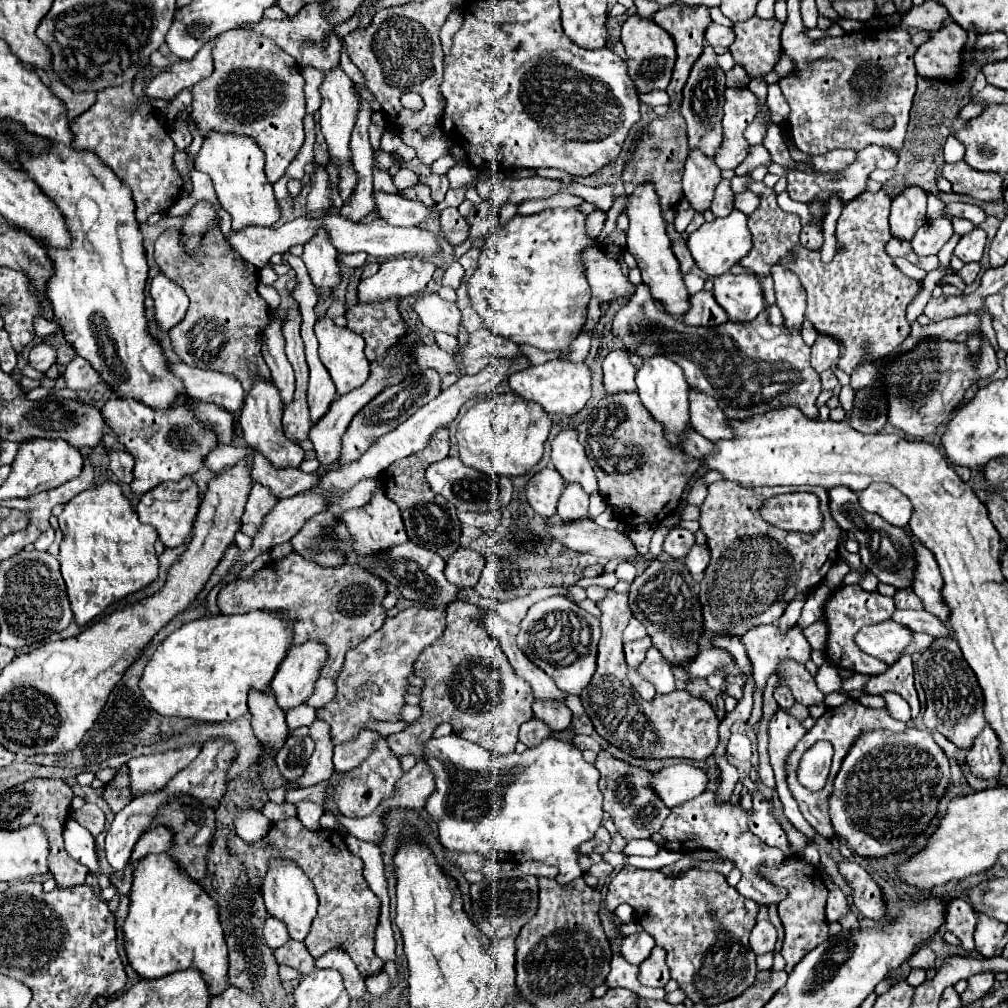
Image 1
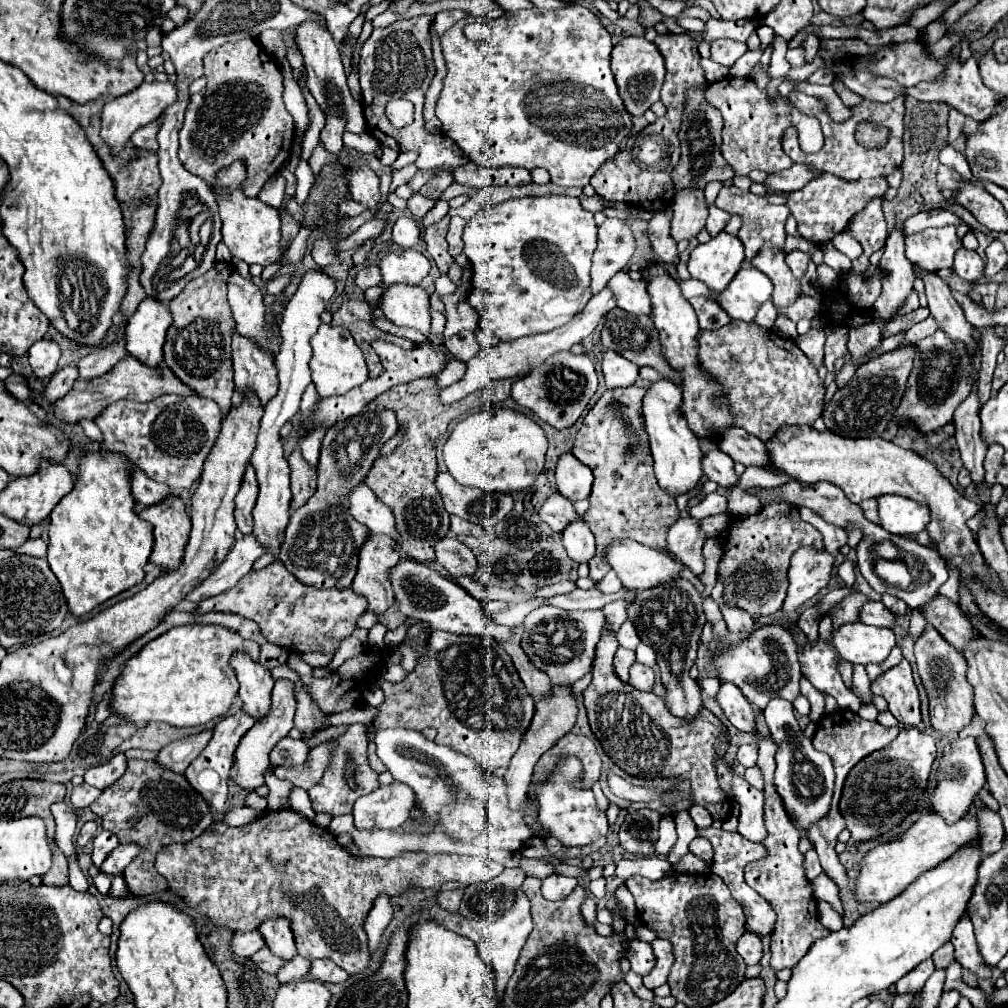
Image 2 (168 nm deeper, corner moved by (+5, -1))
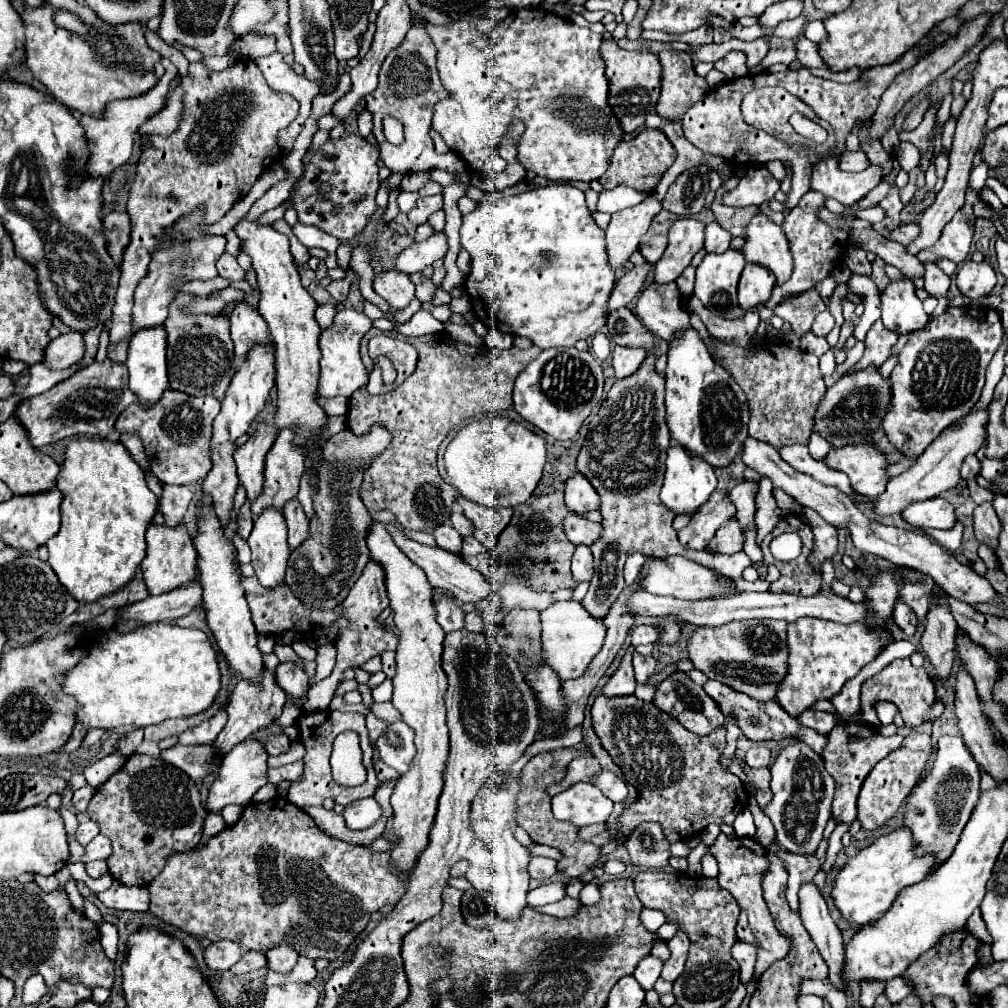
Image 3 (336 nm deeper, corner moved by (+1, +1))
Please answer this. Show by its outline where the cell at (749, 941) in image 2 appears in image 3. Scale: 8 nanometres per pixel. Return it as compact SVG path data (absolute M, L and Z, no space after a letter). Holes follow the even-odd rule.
M737 941L731 949L733 959L739 963L739 975L741 975L741 983L747 985L753 977L753 967L755 967L755 959L757 959L757 949L749 943Z

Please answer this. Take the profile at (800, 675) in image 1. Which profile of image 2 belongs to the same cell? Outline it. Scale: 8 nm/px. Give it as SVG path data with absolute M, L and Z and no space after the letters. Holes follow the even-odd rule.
M763 625L751 637L739 641L733 649L723 651L721 657L715 659L715 665L719 669L721 681L735 683L743 695L759 709L765 709L769 699L783 697L787 701L793 701L799 695L799 651L791 633L781 625Z

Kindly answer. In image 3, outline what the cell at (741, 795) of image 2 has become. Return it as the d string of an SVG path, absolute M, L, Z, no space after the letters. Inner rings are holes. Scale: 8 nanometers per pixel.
M727 715L727 723L725 723L725 727L727 727L727 747L725 747L723 755L721 755L721 765L723 765L723 767L727 767L727 763L731 761L731 755L733 755L735 745L737 745L737 737L741 735L741 729L739 729L735 717Z

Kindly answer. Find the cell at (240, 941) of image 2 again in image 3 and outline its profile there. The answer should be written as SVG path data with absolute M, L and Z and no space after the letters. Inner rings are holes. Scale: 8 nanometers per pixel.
M233 941L209 943L203 957L205 957L205 965L209 969L227 971L231 965L235 965L241 959L241 947Z

